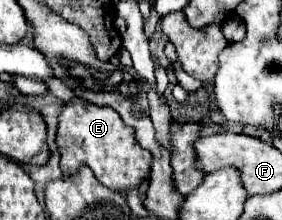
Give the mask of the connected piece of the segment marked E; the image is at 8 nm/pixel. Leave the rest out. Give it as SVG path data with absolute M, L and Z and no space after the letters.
M73 99L67 103L59 113L57 143L61 151L61 171L65 177L77 175L79 169L87 165L99 183L113 191L125 193L139 187L151 173L151 153L137 143L135 131L131 131L131 127L119 119L119 113L109 107L99 107L83 99Z

